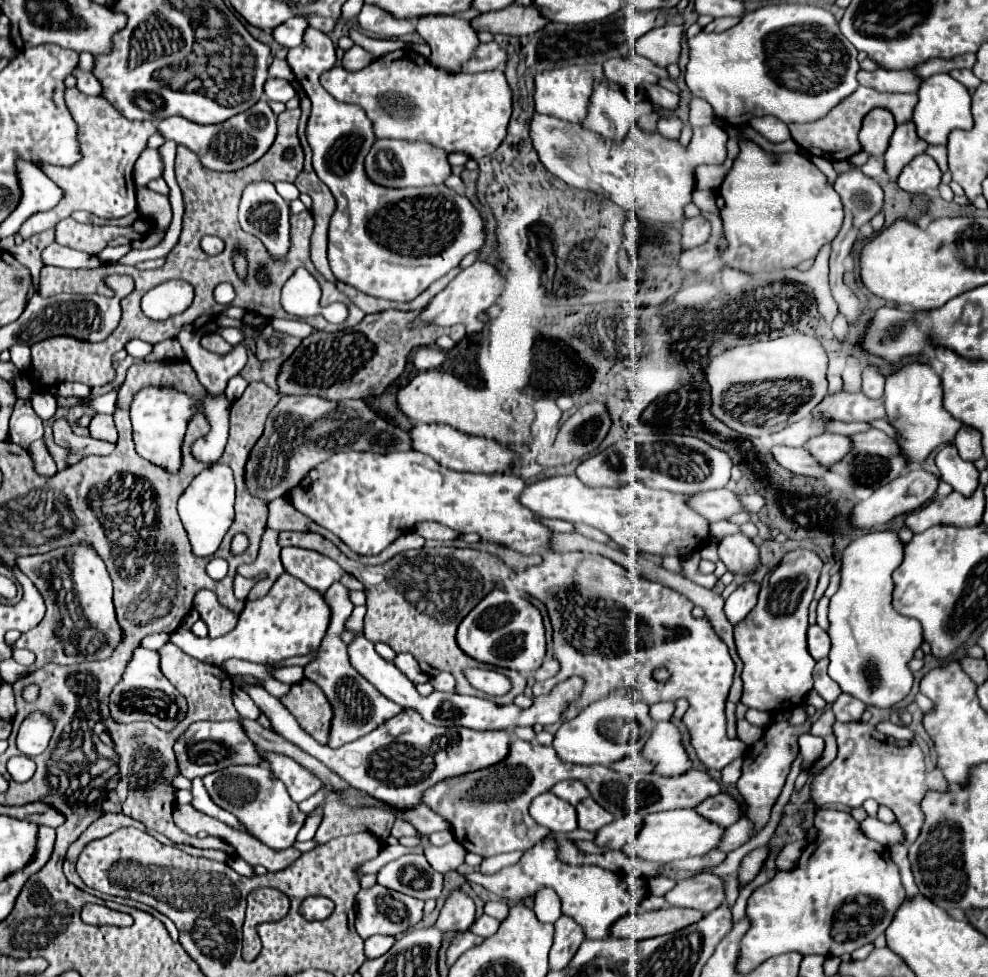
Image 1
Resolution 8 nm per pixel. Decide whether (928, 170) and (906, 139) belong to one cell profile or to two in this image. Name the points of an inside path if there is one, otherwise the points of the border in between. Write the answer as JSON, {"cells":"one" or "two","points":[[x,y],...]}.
{"cells":"two","points":[[896,181],[902,168],[907,163],[910,163],[918,154],[926,153]]}

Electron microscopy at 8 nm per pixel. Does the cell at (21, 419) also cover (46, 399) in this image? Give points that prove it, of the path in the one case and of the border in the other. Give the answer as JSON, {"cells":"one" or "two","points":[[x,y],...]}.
{"cells":"two","points":[[31,399],[32,408],[34,408],[34,412],[36,412],[36,414],[38,414],[38,416],[42,418],[42,420],[44,421]]}

